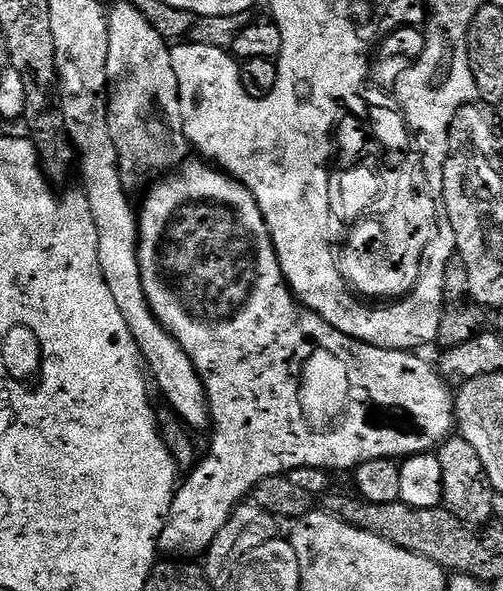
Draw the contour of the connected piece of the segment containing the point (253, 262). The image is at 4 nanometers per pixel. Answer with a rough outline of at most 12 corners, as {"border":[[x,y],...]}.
{"border":[[253,193],[143,199],[145,297],[207,393],[203,557],[252,485],[431,453],[434,362],[299,319]]}

